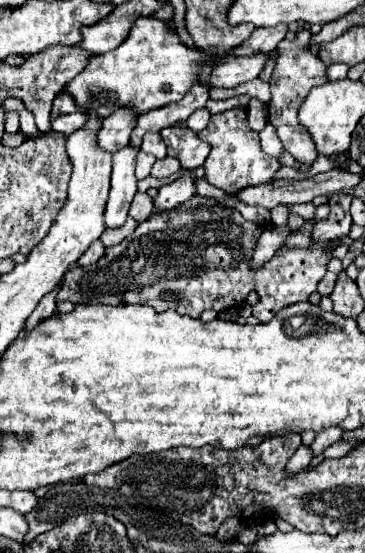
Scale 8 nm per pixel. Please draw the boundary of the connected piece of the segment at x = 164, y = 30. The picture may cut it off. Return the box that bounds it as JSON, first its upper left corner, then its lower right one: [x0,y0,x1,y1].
[66,16,286,118]

